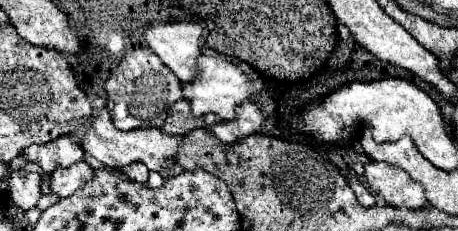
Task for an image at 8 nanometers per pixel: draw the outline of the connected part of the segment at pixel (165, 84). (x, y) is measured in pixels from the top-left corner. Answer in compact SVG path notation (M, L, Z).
M148 46L134 48L120 60L120 64L106 80L106 92L108 110L112 114L114 126L120 130L162 128L170 106L182 100L180 80L172 74L172 70L168 70L168 66L164 66L164 62Z

